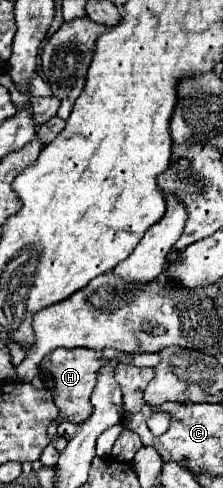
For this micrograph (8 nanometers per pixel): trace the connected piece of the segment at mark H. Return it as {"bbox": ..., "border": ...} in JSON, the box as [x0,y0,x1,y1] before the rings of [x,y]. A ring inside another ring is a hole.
{"bbox":[41,348,105,422],"border":[[[57,348],[53,354],[49,354],[43,362],[41,362],[41,374],[45,376],[45,384],[49,386],[53,400],[59,408],[59,418],[57,422],[83,422],[89,414],[91,414],[91,390],[95,386],[95,376],[97,370],[105,364],[105,358],[101,356],[101,352],[95,350],[85,350],[85,348],[77,348],[77,350],[63,350]]]}

